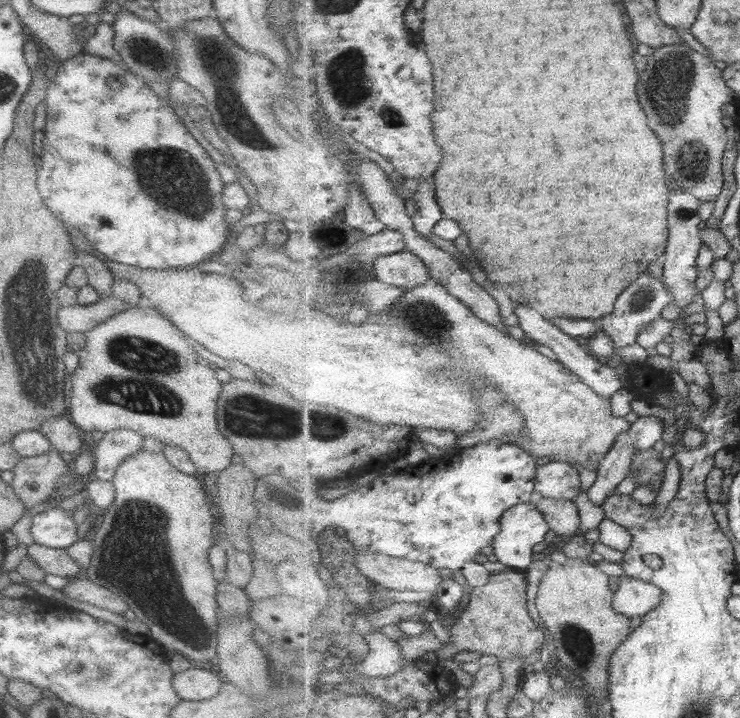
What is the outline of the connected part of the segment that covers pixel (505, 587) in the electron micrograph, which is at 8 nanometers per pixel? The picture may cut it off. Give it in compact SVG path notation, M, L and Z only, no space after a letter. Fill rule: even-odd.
M509 568L502 574L491 576L489 583L483 587L475 587L472 591L470 601L465 612L457 622L451 627L448 633L449 642L441 642L441 648L435 652L438 660L452 659L459 652L475 652L479 655L489 655L499 657L499 661L509 659L521 659L529 654L540 651L545 644L545 634L539 628L539 624L529 616L527 610L527 586L529 580L520 570Z

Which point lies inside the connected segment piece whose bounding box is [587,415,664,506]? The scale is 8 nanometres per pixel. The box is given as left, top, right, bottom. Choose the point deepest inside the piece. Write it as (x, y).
(645, 431)

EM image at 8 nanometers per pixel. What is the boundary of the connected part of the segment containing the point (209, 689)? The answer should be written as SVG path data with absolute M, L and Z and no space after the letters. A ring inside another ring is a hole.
M190 666L184 671L173 674L171 682L180 700L207 700L213 698L222 686L221 676L209 672L209 670L199 670L199 666Z

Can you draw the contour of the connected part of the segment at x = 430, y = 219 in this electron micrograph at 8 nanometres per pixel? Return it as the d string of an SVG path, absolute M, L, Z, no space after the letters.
M427 179L419 181L418 188L413 197L417 209L413 217L413 223L415 223L417 232L429 238L433 233L435 225L445 216L441 212L441 206L438 203L434 181Z

